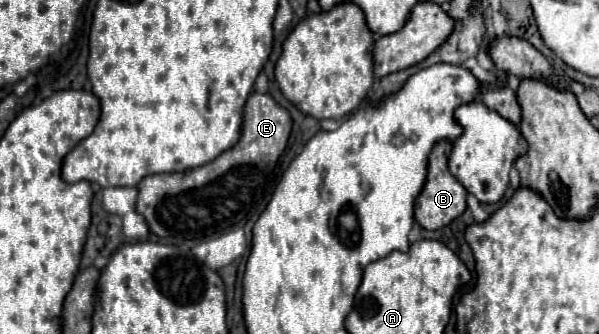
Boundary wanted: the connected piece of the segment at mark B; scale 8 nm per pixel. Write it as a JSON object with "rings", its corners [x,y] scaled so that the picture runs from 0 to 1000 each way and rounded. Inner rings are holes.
{"rings":[[[731,422],[721,452],[718,452],[718,476],[715,476],[715,530],[711,530],[711,554],[694,602],[691,620],[691,650],[694,662],[708,680],[708,686],[735,686],[745,680],[751,662],[758,662],[761,650],[768,650],[778,626],[778,566],[765,548],[765,536],[758,536],[758,524],[748,512],[748,470],[755,458],[755,422]]]}

